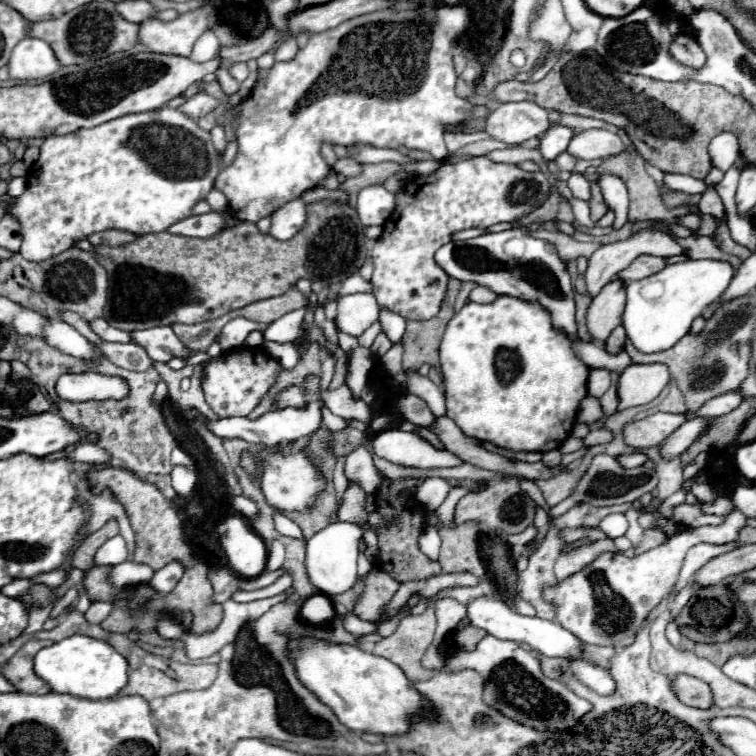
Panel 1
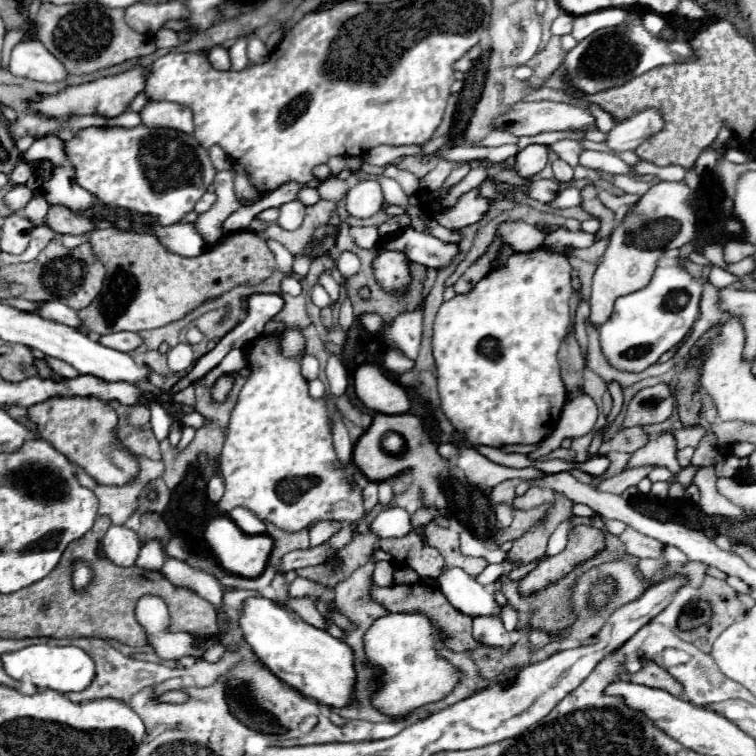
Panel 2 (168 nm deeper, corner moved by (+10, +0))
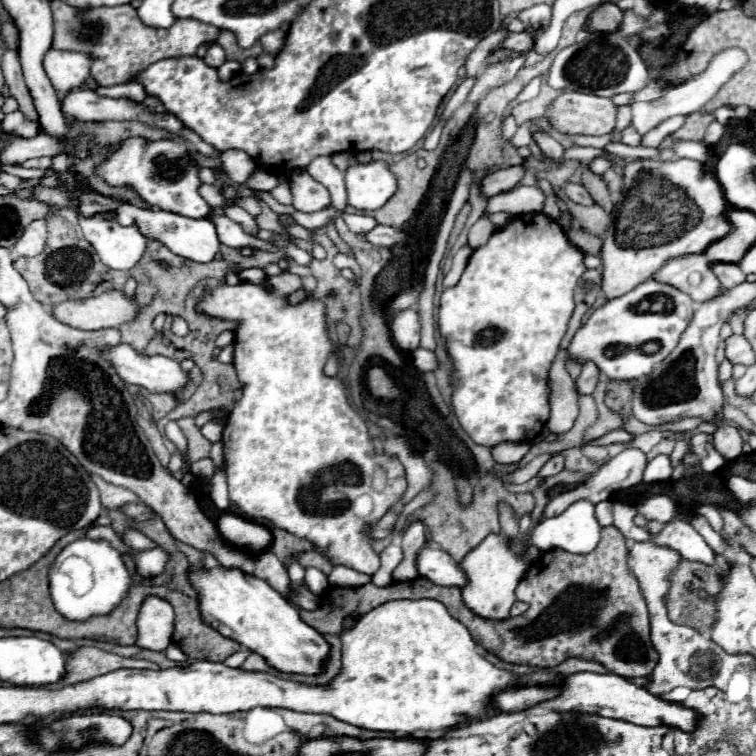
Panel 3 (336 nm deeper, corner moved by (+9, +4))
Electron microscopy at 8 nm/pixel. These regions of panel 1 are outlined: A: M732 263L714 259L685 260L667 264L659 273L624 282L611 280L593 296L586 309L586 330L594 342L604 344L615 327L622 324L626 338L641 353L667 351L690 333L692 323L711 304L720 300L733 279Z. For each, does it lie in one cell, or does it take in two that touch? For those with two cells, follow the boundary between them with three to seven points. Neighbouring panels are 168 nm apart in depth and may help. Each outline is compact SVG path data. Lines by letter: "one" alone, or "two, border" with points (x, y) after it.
A: two, border (624, 282), (625, 303), (621, 316), (622, 323)

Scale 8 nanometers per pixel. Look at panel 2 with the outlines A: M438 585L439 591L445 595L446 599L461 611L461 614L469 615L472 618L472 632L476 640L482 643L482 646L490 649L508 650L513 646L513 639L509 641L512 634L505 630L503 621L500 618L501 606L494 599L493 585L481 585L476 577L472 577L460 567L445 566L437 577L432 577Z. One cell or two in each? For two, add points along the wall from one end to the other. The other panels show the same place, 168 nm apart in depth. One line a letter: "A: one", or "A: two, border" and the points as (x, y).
A: two, border (499, 616), (493, 613), (479, 614), (472, 618)

